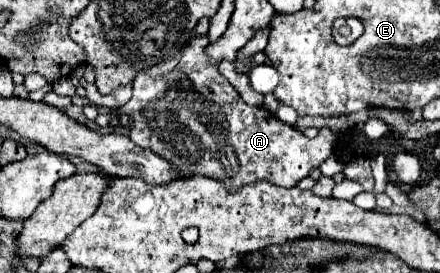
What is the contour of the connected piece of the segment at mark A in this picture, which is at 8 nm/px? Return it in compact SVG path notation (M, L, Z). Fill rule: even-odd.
M207 37L193 39L185 51L181 63L167 75L149 77L137 75L133 81L133 97L121 109L131 117L131 139L135 145L165 157L181 173L183 177L205 175L215 181L221 181L227 189L241 189L245 185L255 185L255 181L271 181L279 187L293 187L303 177L309 175L313 167L319 167L329 155L333 147L333 133L329 129L321 129L317 137L309 139L299 129L275 119L275 115L263 107L247 105L235 87L217 71L217 65L209 61L205 55L205 47L209 45Z

